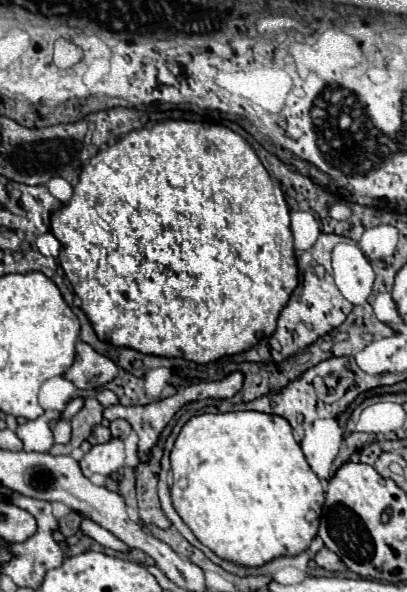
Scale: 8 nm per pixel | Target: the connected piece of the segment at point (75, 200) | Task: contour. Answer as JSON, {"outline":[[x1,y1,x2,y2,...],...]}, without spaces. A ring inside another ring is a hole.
{"outline":[[169,119,156,123,152,128,143,127,128,132,112,146,100,150,84,166,70,202,52,214,50,230,62,244,58,256,60,266,74,286,74,292,82,298,82,310,86,312,98,338,112,342,114,346,134,348,144,354,186,358,198,364,208,364,226,354,244,352,276,330,278,314,298,284,290,210,284,200,284,192,280,190,280,184,270,178,250,144,222,124]]}

